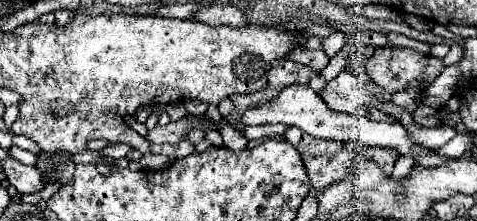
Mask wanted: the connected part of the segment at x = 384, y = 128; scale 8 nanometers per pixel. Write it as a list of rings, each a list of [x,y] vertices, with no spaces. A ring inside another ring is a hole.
[[[289,85],[285,87],[275,99],[261,103],[257,107],[251,107],[243,113],[239,113],[239,121],[237,121],[243,129],[249,125],[263,125],[263,123],[285,123],[285,125],[297,125],[299,129],[303,129],[305,133],[313,135],[313,137],[321,137],[327,141],[361,141],[365,145],[375,145],[375,147],[393,147],[399,149],[401,155],[405,153],[413,153],[415,161],[419,165],[441,165],[443,157],[431,155],[429,149],[423,149],[419,145],[413,145],[409,141],[409,135],[405,131],[405,127],[401,123],[389,123],[389,121],[371,121],[371,119],[359,119],[353,115],[345,115],[345,113],[335,113],[331,111],[321,97],[309,87],[309,85]]]

